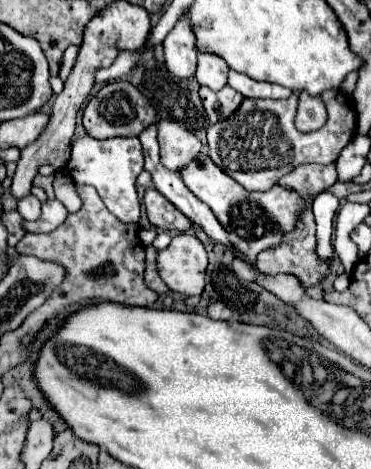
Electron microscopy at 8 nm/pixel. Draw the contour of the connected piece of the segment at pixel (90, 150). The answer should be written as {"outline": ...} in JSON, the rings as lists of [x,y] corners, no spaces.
{"outline":[[[88,135],[72,143],[72,153],[66,163],[66,171],[76,185],[92,185],[108,211],[122,223],[138,223],[140,219],[140,199],[136,193],[136,177],[142,173],[144,157],[138,137],[112,137],[112,139],[92,139]]]}

